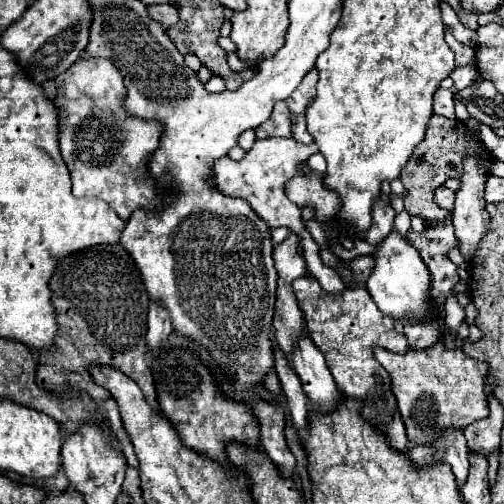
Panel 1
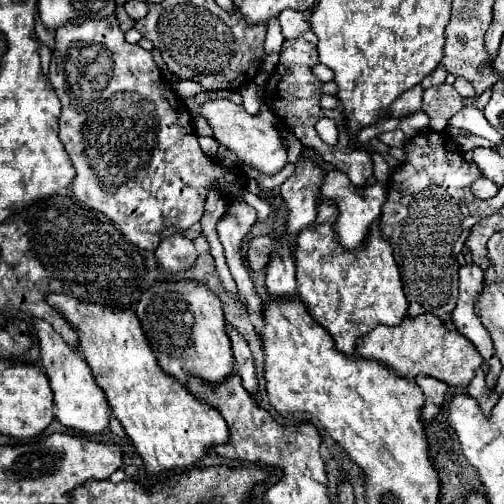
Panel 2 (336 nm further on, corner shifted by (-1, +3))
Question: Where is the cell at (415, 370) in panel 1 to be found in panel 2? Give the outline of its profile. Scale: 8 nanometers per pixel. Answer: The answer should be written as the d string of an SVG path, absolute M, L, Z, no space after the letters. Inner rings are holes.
M433 314L405 318L397 326L377 326L357 342L357 354L363 358L375 358L391 366L399 376L415 378L417 374L433 376L453 388L467 388L475 378L477 368L487 368L477 348L459 332L449 330Z

